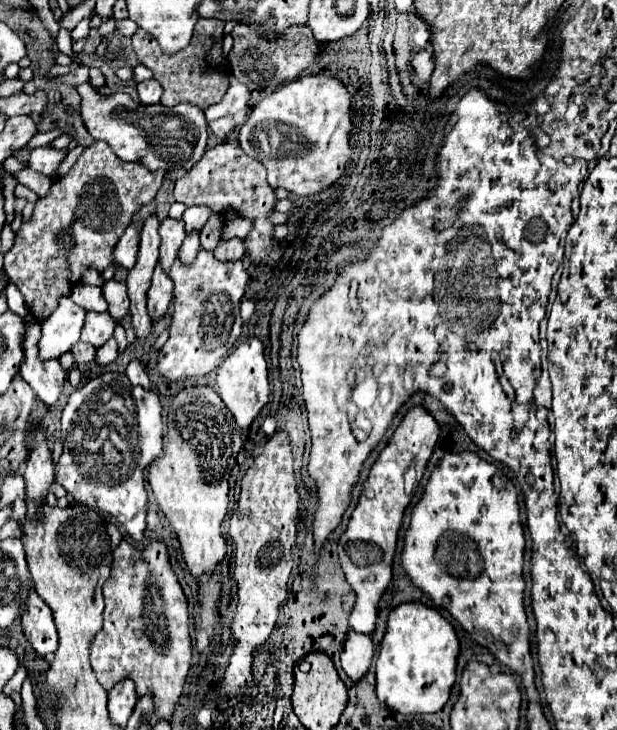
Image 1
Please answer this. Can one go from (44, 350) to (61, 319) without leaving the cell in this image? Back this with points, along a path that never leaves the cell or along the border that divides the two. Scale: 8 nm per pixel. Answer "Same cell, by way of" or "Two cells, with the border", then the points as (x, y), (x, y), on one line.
Same cell, by way of (50, 335)

